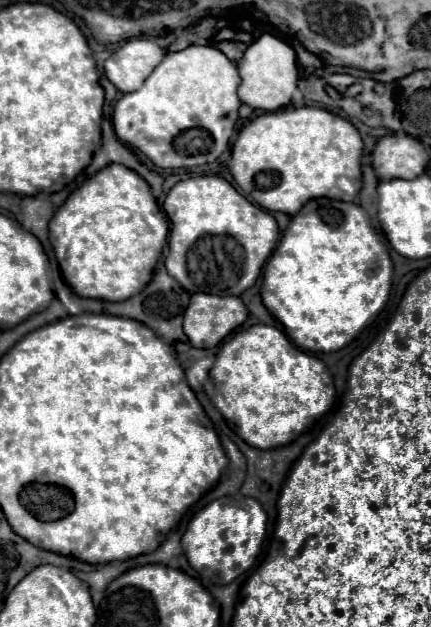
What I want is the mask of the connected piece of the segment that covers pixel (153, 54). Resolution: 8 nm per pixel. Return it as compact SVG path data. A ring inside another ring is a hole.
M129 39L105 61L107 79L121 91L131 93L143 85L165 51L149 39Z

